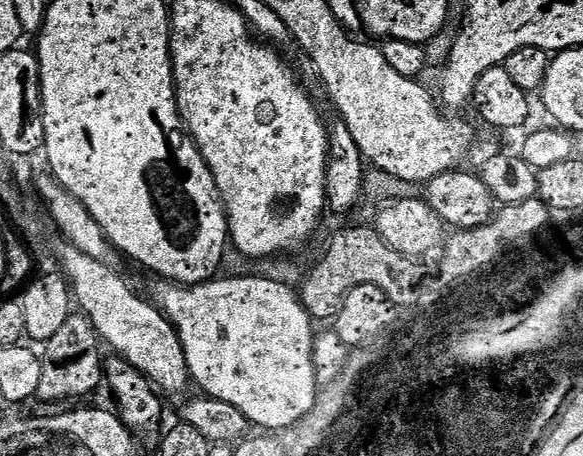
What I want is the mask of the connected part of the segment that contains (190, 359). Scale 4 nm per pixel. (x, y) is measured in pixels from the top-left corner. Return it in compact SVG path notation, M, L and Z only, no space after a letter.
M242 275L240 277L214 277L207 283L195 283L192 285L182 285L180 283L170 283L169 280L158 278L157 284L153 287L153 295L151 299L160 310L164 311L165 318L177 328L177 336L181 339L181 344L185 350L187 357L187 365L189 366L189 377L194 384L197 383L202 387L204 394L211 399L218 399L226 402L227 405L233 405L235 409L239 409L240 413L246 415L250 424L254 428L266 427L266 432L277 433L273 431L281 431L284 427L289 429L296 428L297 424L304 418L316 403L319 386L316 383L316 369L313 364L313 343L315 338L314 320L311 318L305 306L301 304L298 292L291 287L275 284L274 281L261 279L257 275Z

